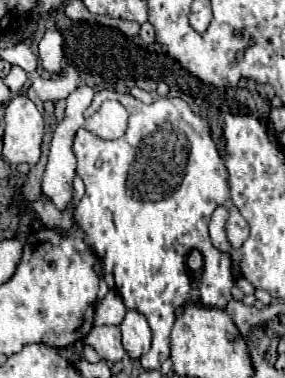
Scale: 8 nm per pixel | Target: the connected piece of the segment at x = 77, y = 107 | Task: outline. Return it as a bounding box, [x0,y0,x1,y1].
[42,85,94,209]

